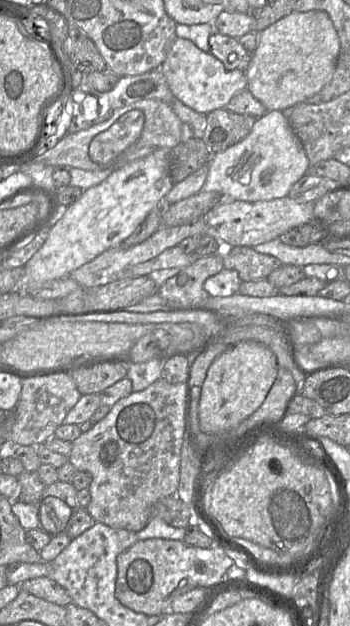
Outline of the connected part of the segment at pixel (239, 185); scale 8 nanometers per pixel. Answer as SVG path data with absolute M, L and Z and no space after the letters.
M268 111L256 118L250 133L235 145L213 154L204 192L216 191L235 201L270 201L287 197L294 183L310 166L305 150L282 111Z

